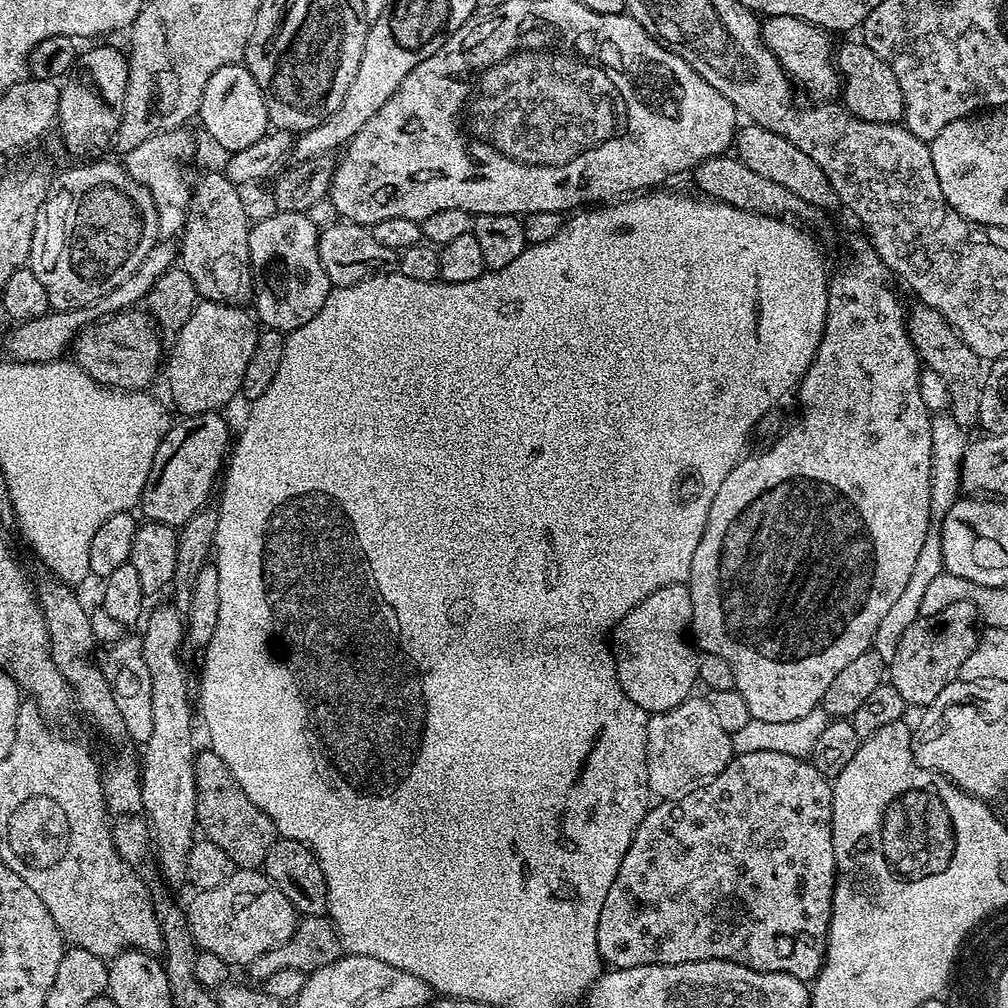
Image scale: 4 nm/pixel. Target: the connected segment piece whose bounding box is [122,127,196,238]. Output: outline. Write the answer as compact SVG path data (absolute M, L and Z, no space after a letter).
M183 127L173 128L166 132L160 132L156 136L146 138L134 150L123 153L122 163L133 178L150 192L150 198L154 200L154 210L158 212L158 230L161 237L179 237L184 230L184 224L188 220L188 206L192 202L192 188L190 180L184 177L184 168L180 160L188 160L195 150L196 144L192 141L190 133Z

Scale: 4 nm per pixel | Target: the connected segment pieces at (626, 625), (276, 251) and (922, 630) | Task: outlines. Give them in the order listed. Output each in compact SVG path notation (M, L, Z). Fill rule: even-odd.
M687 583L671 584L642 598L612 629L610 647L616 659L618 682L626 698L642 706L642 710L650 714L665 712L693 695L692 687L697 687L700 666L697 649L686 635L691 622L692 603Z
M277 212L249 227L254 316L265 329L285 334L306 326L326 302L333 285L318 258L318 227L302 212Z
M954 602L954 606L946 606L946 610L942 610L942 614L917 615L910 630L906 630L906 634L902 634L898 646L892 651L890 663L886 668L894 690L898 690L898 694L902 694L905 705L927 706L930 702L934 702L934 698L938 698L938 694L942 694L942 690L946 690L946 686L950 686L958 679L962 670L962 662L966 662L970 650L974 650L976 645L978 635L976 624L978 625L976 607L970 602Z

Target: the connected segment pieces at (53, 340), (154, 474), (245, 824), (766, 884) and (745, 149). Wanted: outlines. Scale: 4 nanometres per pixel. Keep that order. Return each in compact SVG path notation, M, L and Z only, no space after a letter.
M157 242L150 250L150 254L146 254L146 258L142 258L138 270L134 270L134 274L130 274L130 278L126 278L126 282L122 282L122 286L114 286L114 290L110 290L110 294L98 298L91 308L76 308L72 312L49 310L42 318L26 320L12 326L8 337L4 340L3 355L9 360L22 364L45 364L51 360L61 359L71 349L72 341L83 328L114 312L135 309L139 305L136 303L139 300L141 303L147 297L148 291L152 289L156 279L165 270L173 267L174 261L177 259L177 249L173 245L171 248L168 244L171 243Z
M220 412L186 416L177 419L177 424L173 423L168 431L161 435L158 450L150 457L148 479L144 481L144 487L138 493L138 508L144 511L145 521L168 524L172 528L179 529L194 513L201 511L209 503L208 495L211 494L215 484L217 487L226 464L226 457L230 452L228 424L222 417Z
M211 750L196 752L194 762L194 786L196 787L196 823L203 839L226 850L233 865L240 870L256 870L263 865L270 846L278 838L274 822L238 786L230 770Z
M759 750L754 753L733 755L731 762L706 786L674 800L656 802L649 807L642 818L634 838L630 842L630 850L626 850L626 858L622 858L622 866L618 866L618 874L614 874L614 882L610 882L610 890L606 890L606 898L602 902L602 910L598 914L598 954L605 965L613 969L629 968L630 966L650 966L651 964L685 964L695 960L729 960L759 972L781 972L790 974L794 978L805 982L815 980L820 972L820 966L826 959L826 945L828 942L828 927L832 913L832 895L836 885L836 859L834 858L834 842L832 841L832 785L818 770L814 770L811 759L791 756L786 753L774 753L773 750Z
M751 122L741 123L736 129L734 155L743 164L750 166L754 174L762 174L762 178L770 178L770 182L778 182L778 186L786 186L786 190L791 190L793 194L798 194L798 198L814 206L829 210L841 207L838 194L834 194L834 186L830 186L830 178L822 174L822 166L818 166L814 158L802 154L794 142L774 134L774 130L766 130Z

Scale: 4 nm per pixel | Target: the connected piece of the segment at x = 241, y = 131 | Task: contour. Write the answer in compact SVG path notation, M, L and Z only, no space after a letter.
M243 63L222 66L222 70L214 70L210 82L206 82L206 94L202 94L198 120L204 123L209 138L218 147L225 148L225 153L228 154L251 146L269 131L264 95L258 82L254 82L254 74L250 74L250 70Z

